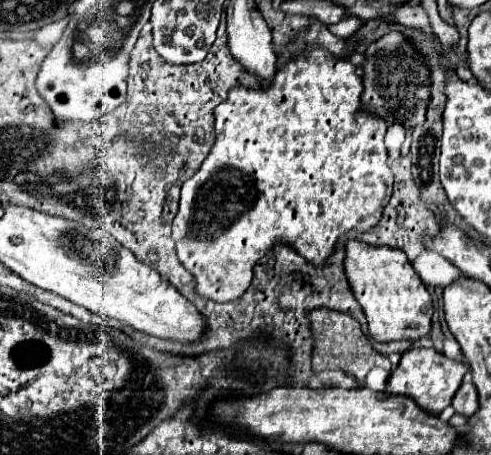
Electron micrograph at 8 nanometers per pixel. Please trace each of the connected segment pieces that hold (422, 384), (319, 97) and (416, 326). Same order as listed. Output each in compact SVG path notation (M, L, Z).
M412 347L402 355L398 367L390 373L386 391L392 395L406 395L406 397L414 399L424 411L440 415L450 405L466 371L468 371L468 367L464 363L456 363L436 349Z
M312 49L304 57L290 61L286 67L282 67L276 73L276 79L270 87L266 89L246 89L246 87L234 87L228 97L214 109L216 117L216 143L212 145L208 157L204 159L202 167L182 185L182 195L180 195L180 209L174 217L172 225L172 241L176 243L176 255L180 263L194 275L196 279L196 293L200 297L212 299L216 303L226 303L238 299L248 285L252 283L252 271L254 265L276 245L276 243L286 243L290 245L296 253L300 253L308 263L312 265L326 265L328 259L334 255L338 239L348 233L348 231L358 231L366 233L376 223L380 221L380 215L384 213L384 207L392 195L392 171L388 167L388 155L384 147L384 135L386 135L386 123L378 119L374 113L360 111L360 91L362 89L362 77L358 73L358 67L354 67L346 59L334 59L326 49Z
M358 241L346 245L344 269L354 291L354 297L362 305L370 335L374 341L418 341L432 331L432 297L426 291L422 279L416 275L406 253L390 247L372 247Z

